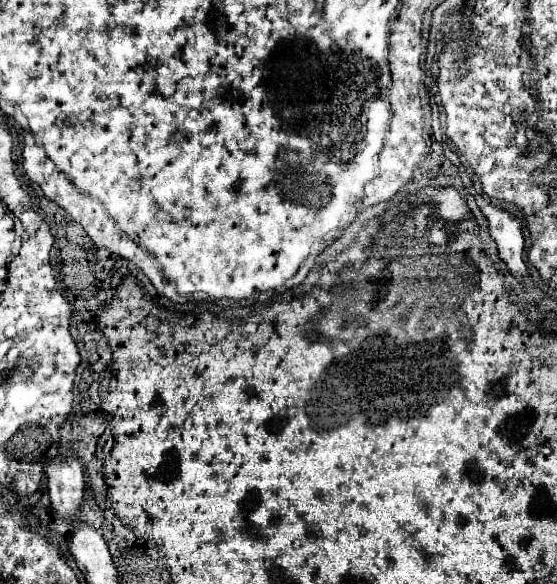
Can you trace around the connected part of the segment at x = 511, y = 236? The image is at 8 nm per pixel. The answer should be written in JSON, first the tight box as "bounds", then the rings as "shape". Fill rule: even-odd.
{"bounds":[475,197,527,281],"shape":[[[475,197],[477,205],[481,207],[483,215],[489,221],[489,233],[493,237],[493,241],[497,243],[499,249],[499,257],[501,261],[507,265],[509,273],[513,277],[517,277],[517,281],[523,281],[523,277],[527,275],[527,265],[523,263],[523,233],[521,233],[521,221],[517,217],[513,217],[511,213],[491,205],[489,201],[485,201],[483,197]]]}

